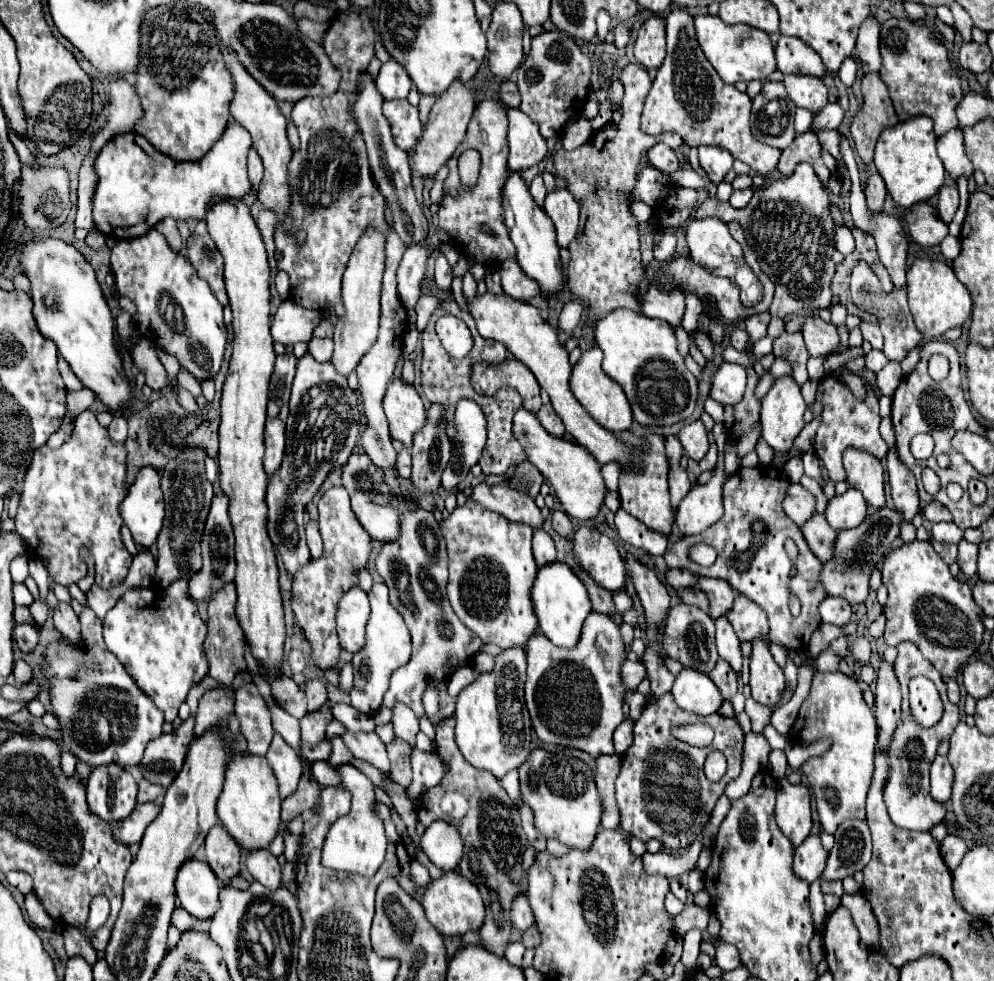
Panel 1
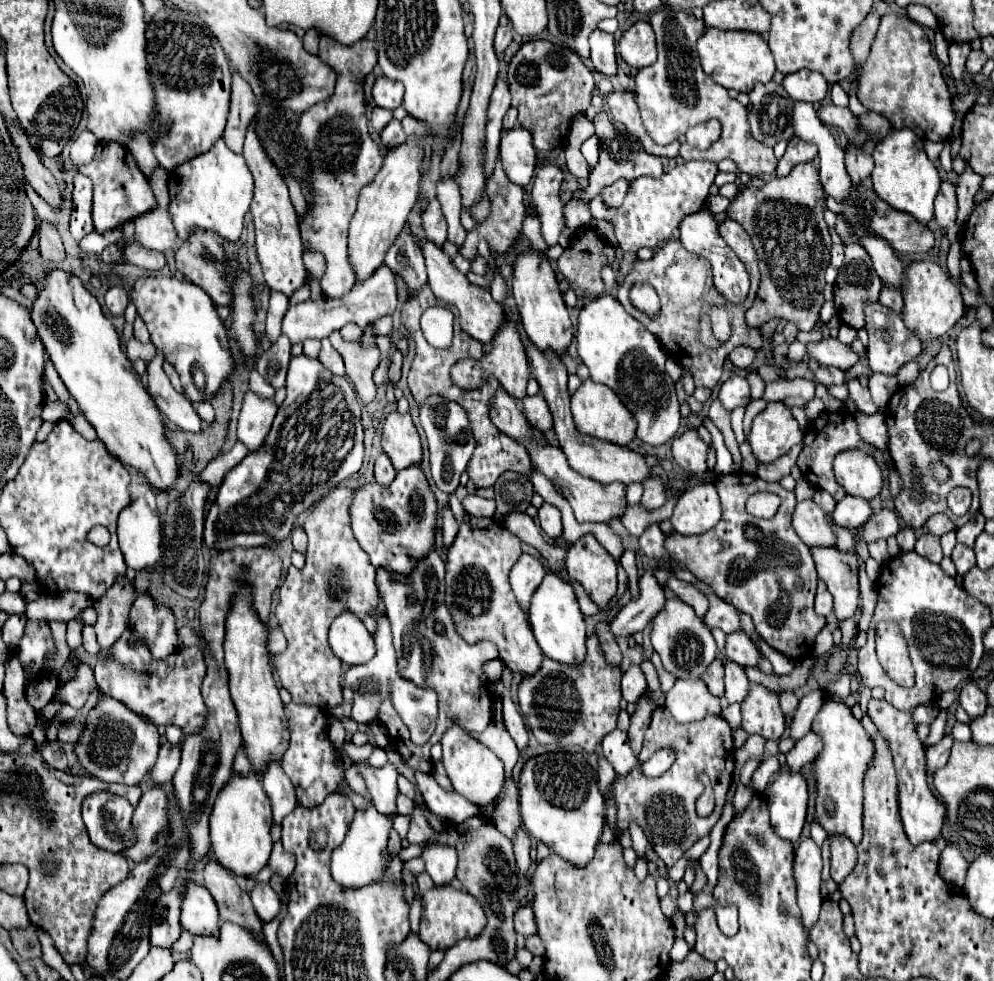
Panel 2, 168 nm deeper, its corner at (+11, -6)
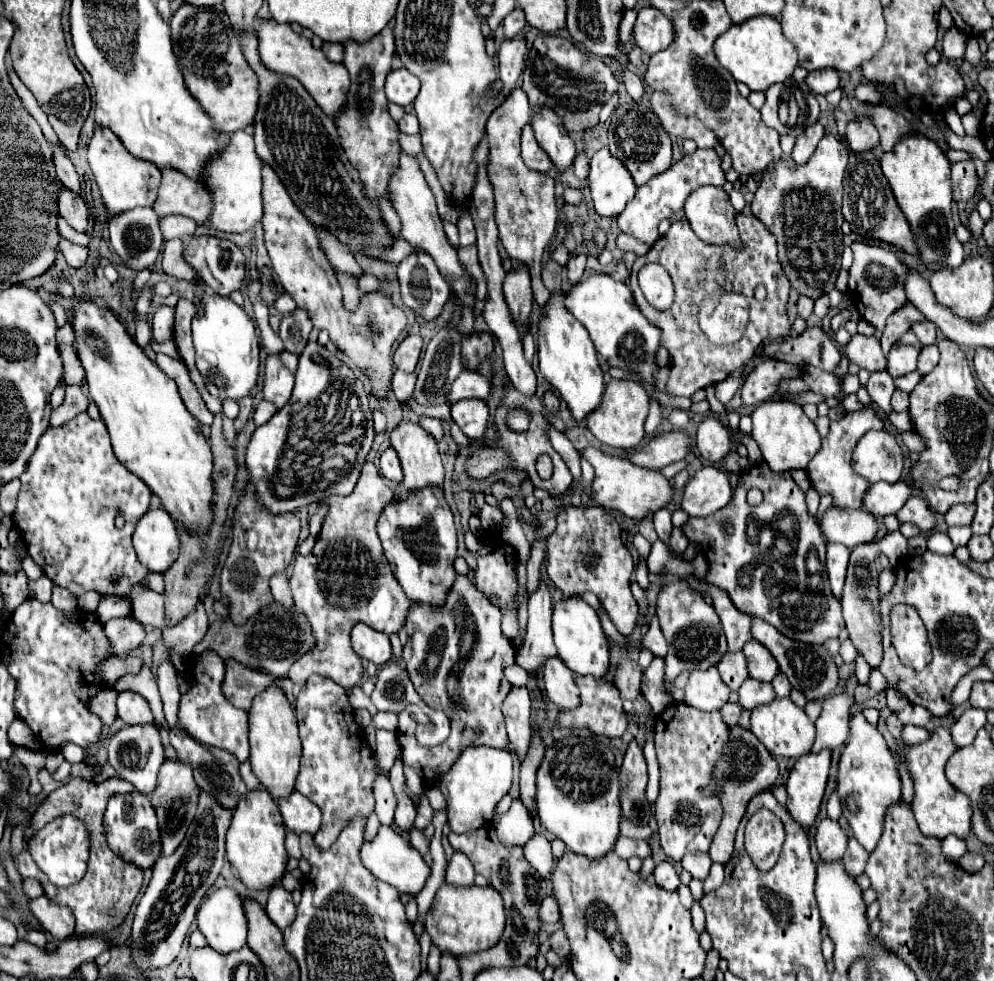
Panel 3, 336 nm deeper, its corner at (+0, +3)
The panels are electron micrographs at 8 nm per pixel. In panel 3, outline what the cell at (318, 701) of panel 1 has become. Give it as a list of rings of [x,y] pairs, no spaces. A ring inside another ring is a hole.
[[[364,463],[360,479],[348,497],[336,495],[324,499],[328,513],[322,521],[316,545],[308,557],[298,555],[294,559],[290,577],[294,611],[302,613],[308,619],[312,635],[316,639],[316,645],[300,655],[288,671],[288,677],[294,685],[304,687],[312,673],[320,673],[334,679],[344,689],[356,687],[364,669],[360,657],[352,653],[352,625],[362,621],[372,629],[388,635],[398,633],[404,625],[410,601],[392,575],[374,529],[382,507],[390,503],[392,497],[394,491],[384,483],[376,465]]]

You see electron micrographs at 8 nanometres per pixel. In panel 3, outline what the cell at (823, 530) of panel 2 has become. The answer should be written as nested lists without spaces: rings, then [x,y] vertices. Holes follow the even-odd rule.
[[[828,507],[822,513],[822,517],[820,517],[818,523],[820,523],[822,533],[824,533],[824,537],[826,537],[828,543],[842,543],[846,547],[856,547],[860,543],[872,541],[874,535],[876,535],[876,529],[878,529],[876,527],[876,519],[870,513],[862,511],[862,509],[848,509],[848,511],[844,511],[842,507]]]

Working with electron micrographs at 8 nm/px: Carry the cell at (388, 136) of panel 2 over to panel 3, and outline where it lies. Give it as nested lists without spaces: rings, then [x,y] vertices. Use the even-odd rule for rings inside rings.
[[[404,113],[404,117],[398,121],[398,127],[400,127],[400,131],[404,131],[404,133],[410,133],[410,135],[416,135],[416,133],[420,133],[418,119],[416,119],[416,115],[410,115],[410,113]]]

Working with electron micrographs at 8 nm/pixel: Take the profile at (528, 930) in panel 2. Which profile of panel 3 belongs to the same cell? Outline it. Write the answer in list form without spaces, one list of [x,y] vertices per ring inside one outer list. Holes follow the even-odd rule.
[[[546,897],[540,905],[540,921],[546,925],[554,925],[560,921],[560,911],[558,911],[558,903],[554,897]]]

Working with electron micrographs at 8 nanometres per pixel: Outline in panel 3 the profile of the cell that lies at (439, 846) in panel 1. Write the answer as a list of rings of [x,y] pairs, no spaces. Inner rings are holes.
[[[454,851],[454,855],[450,857],[446,869],[446,883],[456,887],[468,887],[474,883],[474,867],[464,853]]]

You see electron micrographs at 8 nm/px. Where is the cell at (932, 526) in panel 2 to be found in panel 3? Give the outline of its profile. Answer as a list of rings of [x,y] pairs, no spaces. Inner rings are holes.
[[[954,505],[948,509],[948,513],[944,515],[948,527],[960,527],[960,525],[970,525],[974,519],[974,511],[976,505]]]

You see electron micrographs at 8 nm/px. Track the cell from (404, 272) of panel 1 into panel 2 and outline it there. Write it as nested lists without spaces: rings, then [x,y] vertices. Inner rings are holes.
[[[387,266],[377,268],[367,280],[355,282],[353,288],[335,300],[319,298],[319,300],[305,300],[301,304],[289,306],[285,318],[283,318],[283,334],[289,336],[291,342],[305,342],[307,338],[327,338],[331,332],[339,330],[341,326],[355,322],[357,326],[365,328],[373,320],[381,316],[393,314],[397,308],[397,288],[395,288],[395,274],[389,272]]]

